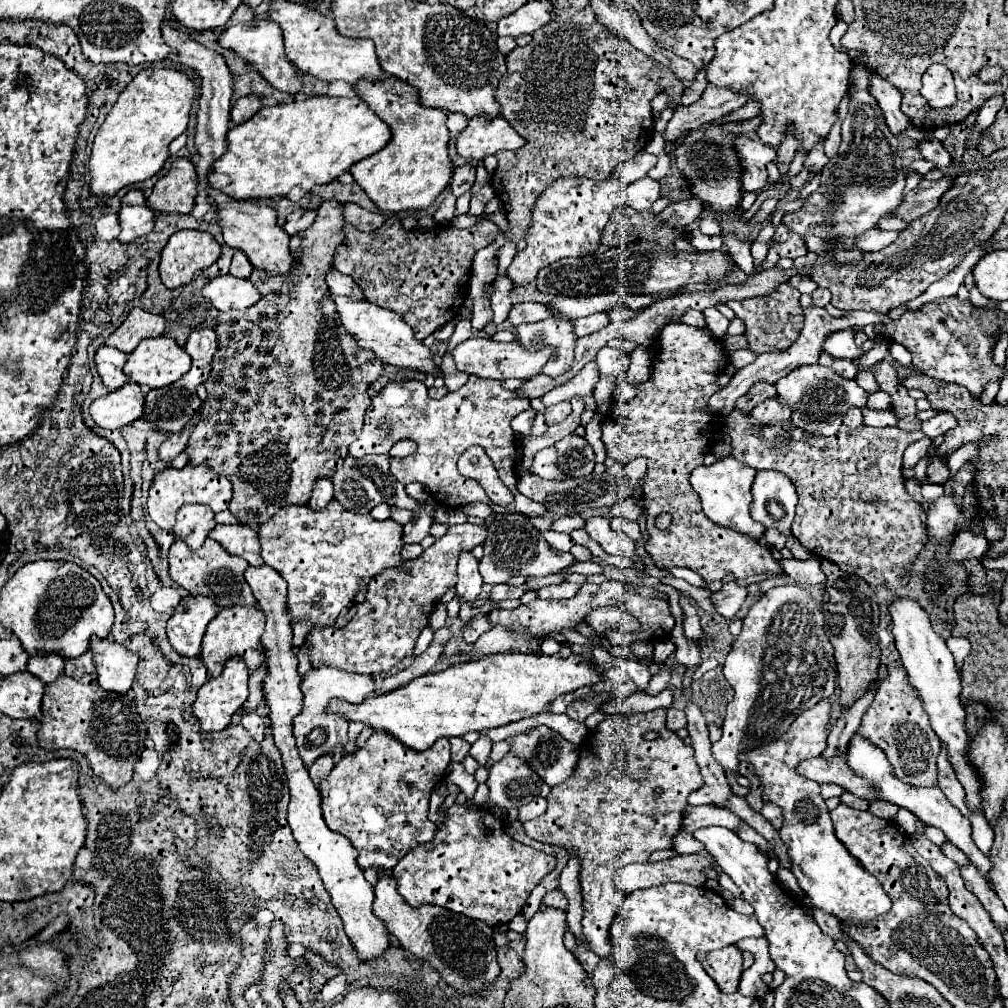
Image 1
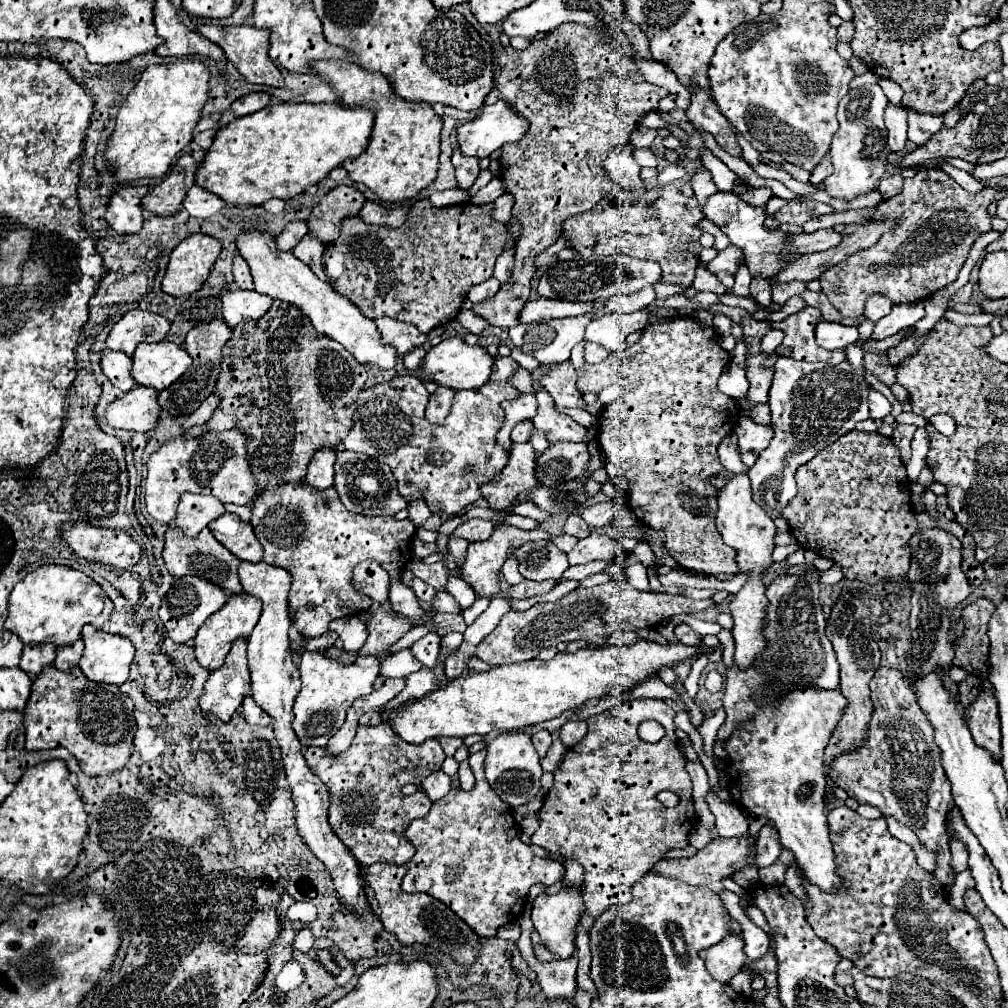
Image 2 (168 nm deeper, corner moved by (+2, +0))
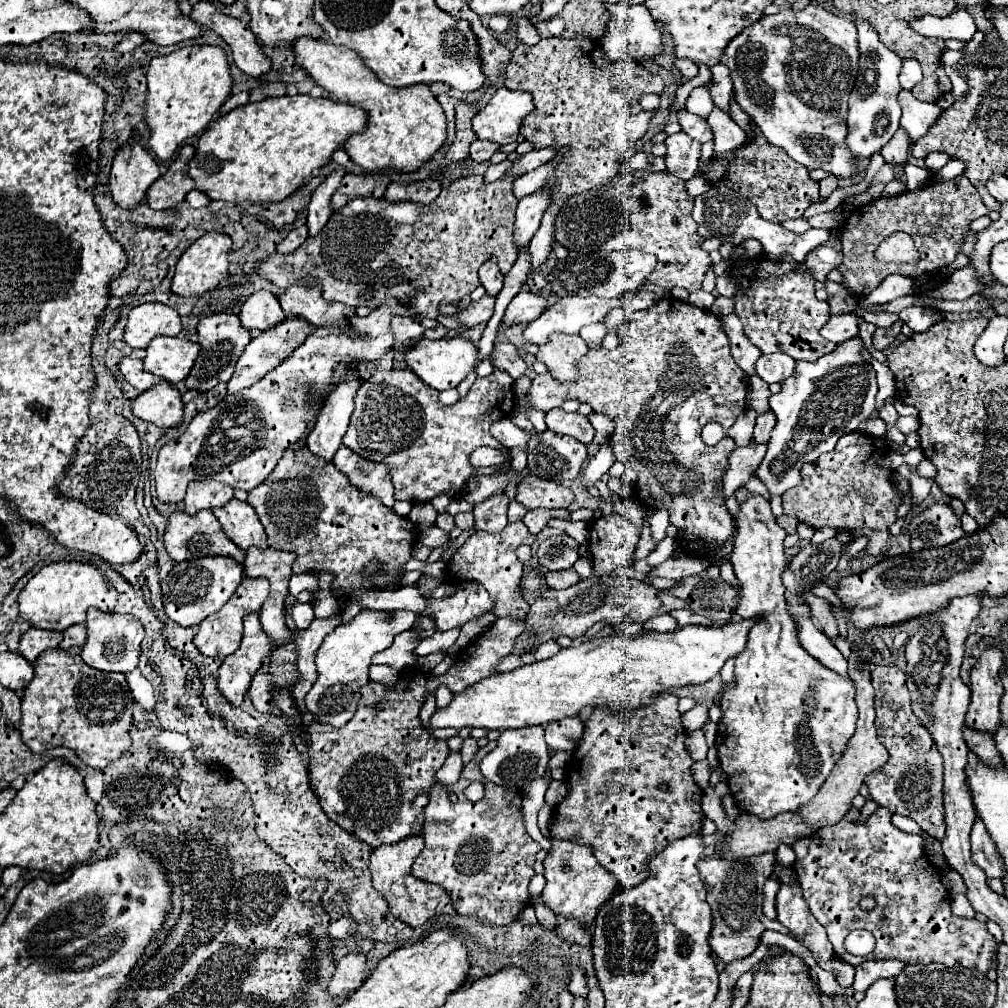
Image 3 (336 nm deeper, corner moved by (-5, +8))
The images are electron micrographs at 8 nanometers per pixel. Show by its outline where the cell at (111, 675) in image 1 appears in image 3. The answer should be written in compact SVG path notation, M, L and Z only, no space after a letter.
M97 608L87 610L87 642L81 650L81 658L85 664L105 672L123 672L129 674L137 668L141 654L141 640L145 638L143 624L127 614L103 614Z

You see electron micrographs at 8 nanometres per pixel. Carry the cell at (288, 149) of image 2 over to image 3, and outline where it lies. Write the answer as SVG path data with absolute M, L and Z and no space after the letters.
M281 96L269 98L253 104L239 106L229 114L213 120L203 136L199 138L197 152L189 162L189 176L197 182L197 190L205 192L211 200L225 202L279 202L293 194L313 170L325 166L331 154L343 148L345 140L367 128L367 112L353 104L335 102L331 98L311 98L311 96Z

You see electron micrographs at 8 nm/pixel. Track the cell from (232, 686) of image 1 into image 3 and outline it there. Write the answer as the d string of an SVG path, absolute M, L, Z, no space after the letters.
M249 614L243 622L241 646L223 660L217 672L217 688L229 704L239 706L243 702L255 672L269 654L271 642L259 624L259 614Z

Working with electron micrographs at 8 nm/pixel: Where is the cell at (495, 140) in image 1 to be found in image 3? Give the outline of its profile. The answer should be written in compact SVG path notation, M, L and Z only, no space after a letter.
M499 88L489 104L473 116L471 124L479 140L509 144L517 140L521 120L529 112L533 112L529 92L511 92L507 88Z

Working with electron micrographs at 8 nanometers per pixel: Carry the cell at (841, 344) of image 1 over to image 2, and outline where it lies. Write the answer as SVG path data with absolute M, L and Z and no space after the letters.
M820 322L816 326L816 342L818 346L826 350L836 350L836 348L846 348L848 344L858 340L858 328L854 326L844 326L836 322Z

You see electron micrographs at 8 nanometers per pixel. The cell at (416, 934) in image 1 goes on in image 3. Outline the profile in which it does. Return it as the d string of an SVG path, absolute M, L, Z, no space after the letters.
M411 836L407 840L401 840L401 844L385 844L373 850L371 854L371 874L373 874L373 886L383 894L383 898L389 904L389 910L395 918L405 922L411 928L423 926L427 920L433 916L455 916L455 906L451 904L451 898L439 884L429 884L421 882L411 876L409 866L413 866L415 858L423 850L423 838L421 836Z

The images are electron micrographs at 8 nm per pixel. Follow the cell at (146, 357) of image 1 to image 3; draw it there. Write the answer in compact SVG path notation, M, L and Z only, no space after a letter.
M157 336L149 342L145 352L147 352L147 356L143 358L145 370L159 376L161 380L177 384L185 380L189 370L193 368L195 358L199 354L199 344L189 342L185 338Z

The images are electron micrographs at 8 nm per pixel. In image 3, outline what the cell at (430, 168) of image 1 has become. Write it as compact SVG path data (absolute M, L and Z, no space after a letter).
M299 38L295 40L293 50L297 62L331 96L335 96L339 102L357 104L367 110L367 130L351 136L343 146L349 158L363 170L395 170L409 174L419 170L443 146L447 138L445 114L427 84L415 84L407 88L387 86L363 64L357 52L329 44L325 40Z

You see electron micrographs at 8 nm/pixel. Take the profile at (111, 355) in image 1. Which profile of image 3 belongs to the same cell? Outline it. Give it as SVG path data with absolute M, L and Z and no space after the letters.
M121 356L121 360L119 360L119 370L121 370L121 374L125 376L125 380L127 380L133 388L137 388L139 392L151 388L151 386L157 382L157 378L155 378L153 374L149 374L149 372L143 370L141 360L135 358L135 356Z

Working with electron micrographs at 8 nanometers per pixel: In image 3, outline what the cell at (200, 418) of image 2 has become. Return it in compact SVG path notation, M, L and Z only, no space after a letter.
M287 318L287 320L283 320L279 326L275 326L275 328L267 330L267 332L261 332L259 336L255 336L255 338L247 344L243 356L241 356L241 358L237 360L237 364L235 364L235 372L233 372L231 380L227 382L227 394L239 394L243 388L249 388L249 386L253 386L255 382L259 382L267 372L271 372L271 370L277 368L285 358L289 358L291 352L293 352L299 344L303 344L303 340L309 336L309 332L311 332L311 326L309 326L303 318Z

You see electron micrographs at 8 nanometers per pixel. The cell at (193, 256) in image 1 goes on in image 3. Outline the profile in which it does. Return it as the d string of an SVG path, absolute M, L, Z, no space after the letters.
M205 232L197 238L179 258L171 290L179 296L201 296L207 290L213 290L229 272L227 272L227 254L231 250L231 238L221 232Z

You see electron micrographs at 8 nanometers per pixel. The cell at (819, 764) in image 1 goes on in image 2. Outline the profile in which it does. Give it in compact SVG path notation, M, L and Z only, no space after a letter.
M878 668L870 694L874 714L868 726L868 740L856 754L836 758L832 764L832 778L858 804L876 806L884 816L894 816L916 832L920 842L936 852L934 876L950 886L954 882L950 864L950 836L946 832L946 812L952 804L950 780L940 764L940 748L934 742L934 728L920 710L912 686L902 672L892 668Z

